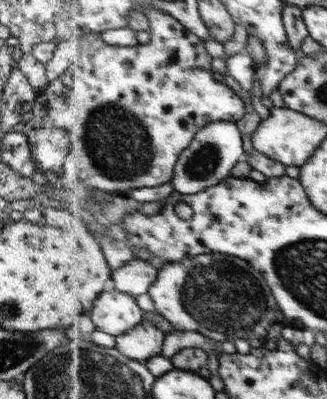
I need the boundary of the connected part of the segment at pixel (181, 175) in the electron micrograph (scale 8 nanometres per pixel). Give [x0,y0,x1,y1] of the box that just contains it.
[174,121,246,194]

